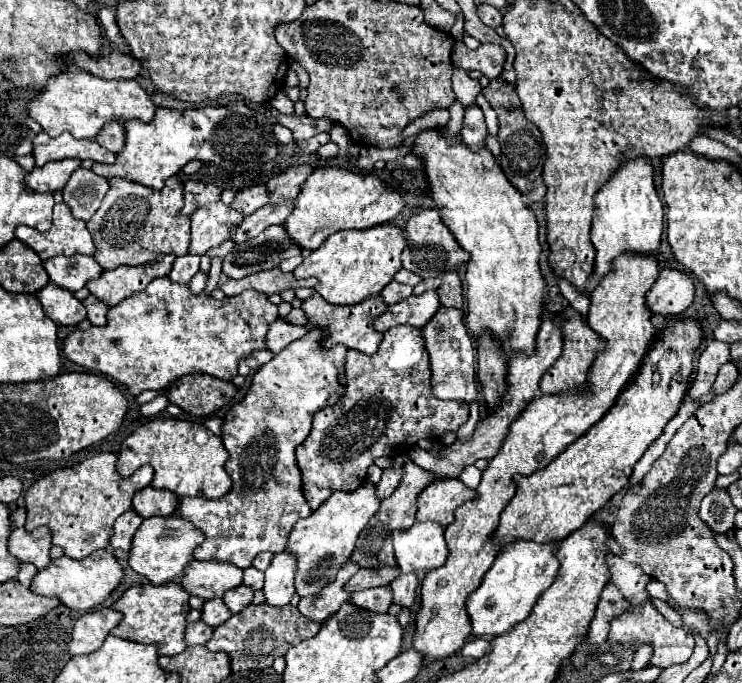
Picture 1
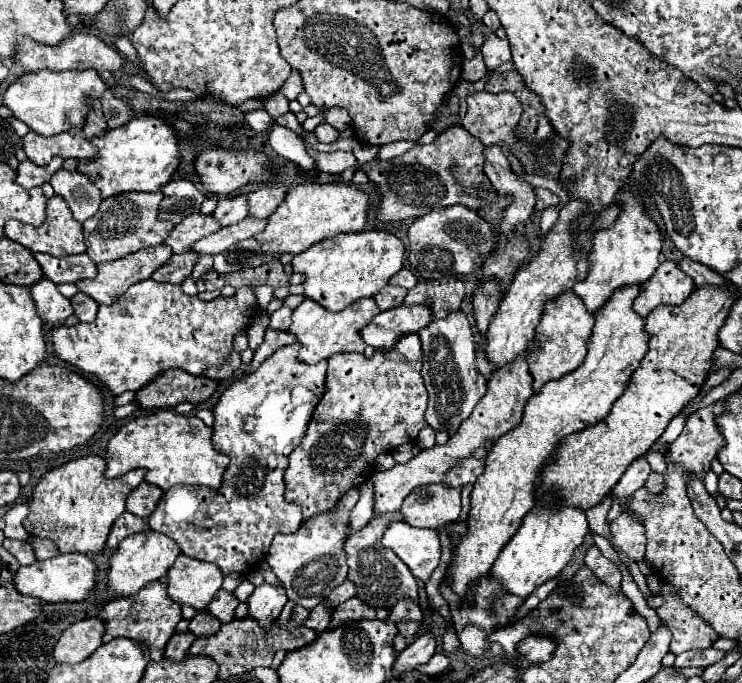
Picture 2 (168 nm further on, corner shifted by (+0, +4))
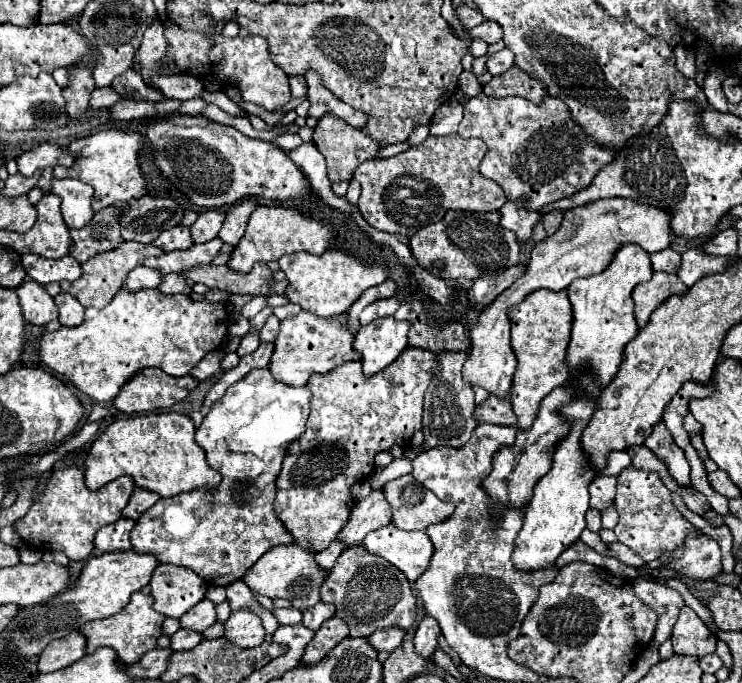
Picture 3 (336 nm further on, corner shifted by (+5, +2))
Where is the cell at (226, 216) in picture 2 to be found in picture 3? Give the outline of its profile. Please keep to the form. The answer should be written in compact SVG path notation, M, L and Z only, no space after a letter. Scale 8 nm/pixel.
M207 210L207 212L199 214L195 224L189 226L193 242L195 244L203 244L203 242L213 240L217 236L219 228L223 226L223 220L225 220L225 214L217 212L217 210Z

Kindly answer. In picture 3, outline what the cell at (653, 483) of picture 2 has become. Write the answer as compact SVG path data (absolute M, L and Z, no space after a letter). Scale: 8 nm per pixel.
M633 466L625 468L617 476L615 508L619 512L619 524L615 526L617 540L637 552L645 562L657 560L665 550L679 548L689 536L703 536L705 532L693 526L685 516L673 506L671 492L665 488L657 472L637 470Z

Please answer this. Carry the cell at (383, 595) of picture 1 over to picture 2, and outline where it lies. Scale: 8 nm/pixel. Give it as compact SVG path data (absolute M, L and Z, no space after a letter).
M352 596L348 598L346 602L338 604L332 612L332 622L330 622L330 628L334 626L340 626L348 620L386 620L388 616L388 608L374 608L374 606L366 606L366 602L362 602L358 596Z

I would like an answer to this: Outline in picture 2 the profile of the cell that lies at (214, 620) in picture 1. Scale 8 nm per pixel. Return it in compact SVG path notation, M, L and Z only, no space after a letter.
M198 610L198 614L190 620L188 630L194 632L196 636L208 636L208 634L216 634L220 626L222 622L218 622L218 618L214 618L208 610Z

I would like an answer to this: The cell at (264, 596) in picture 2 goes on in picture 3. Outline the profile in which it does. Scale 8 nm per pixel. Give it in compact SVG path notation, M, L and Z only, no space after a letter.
M239 610L233 612L225 622L223 638L229 640L231 644L237 644L239 648L255 648L263 642L265 628L259 616L255 616L249 610Z

